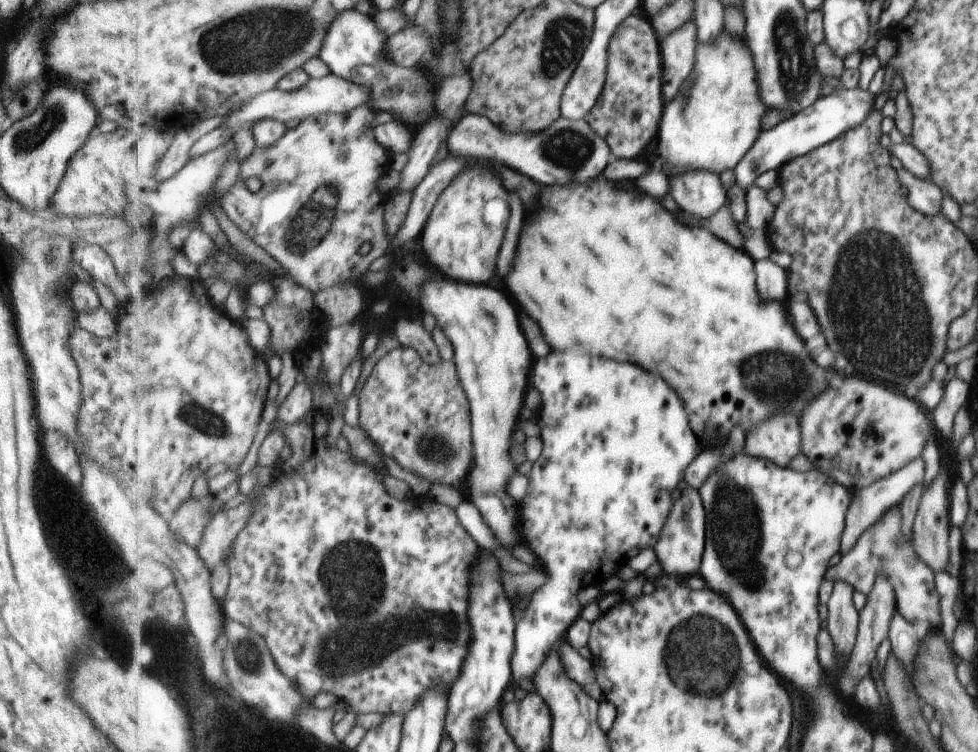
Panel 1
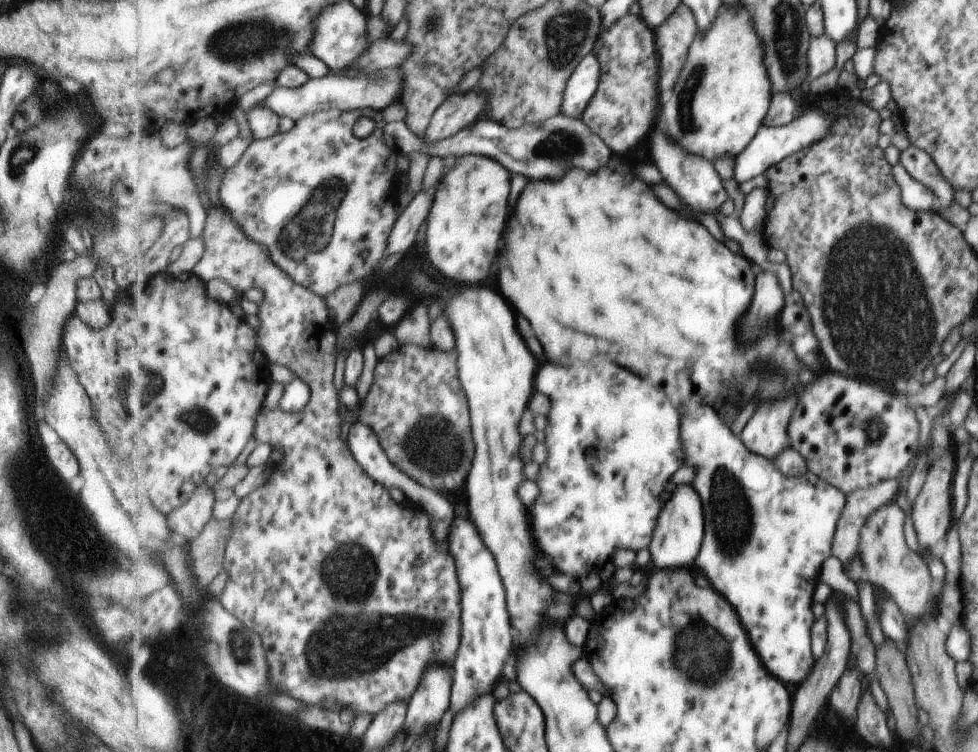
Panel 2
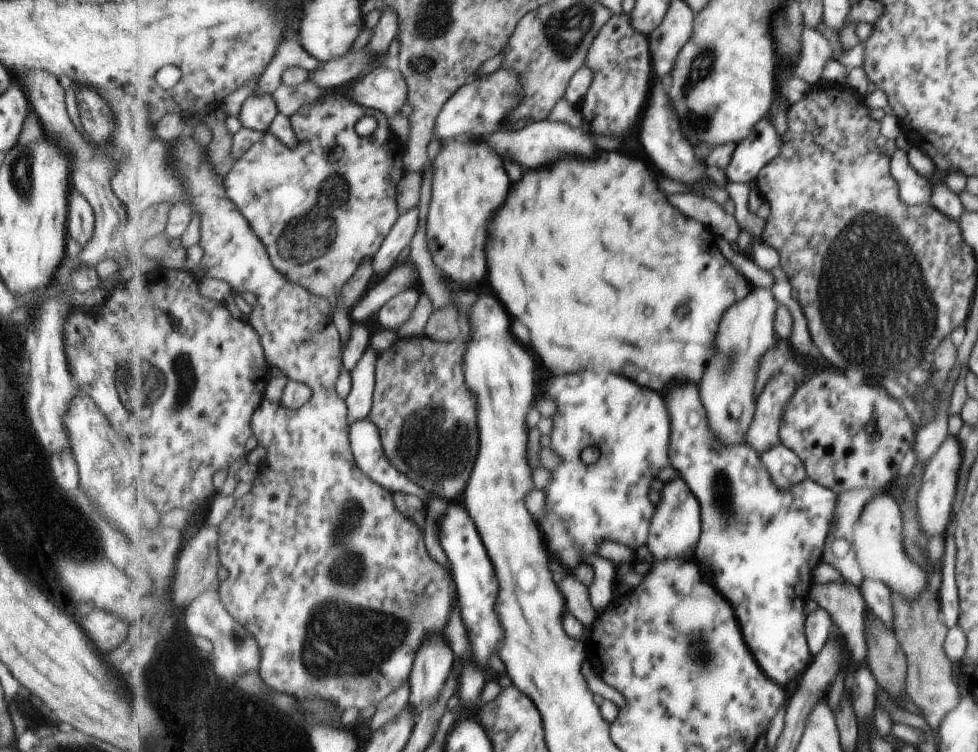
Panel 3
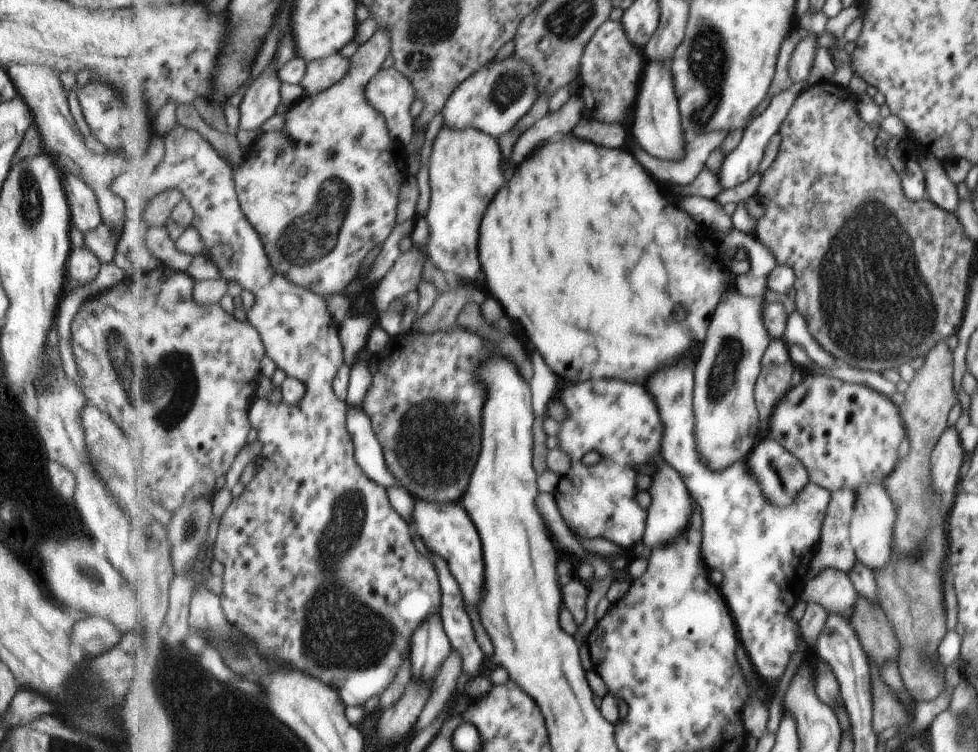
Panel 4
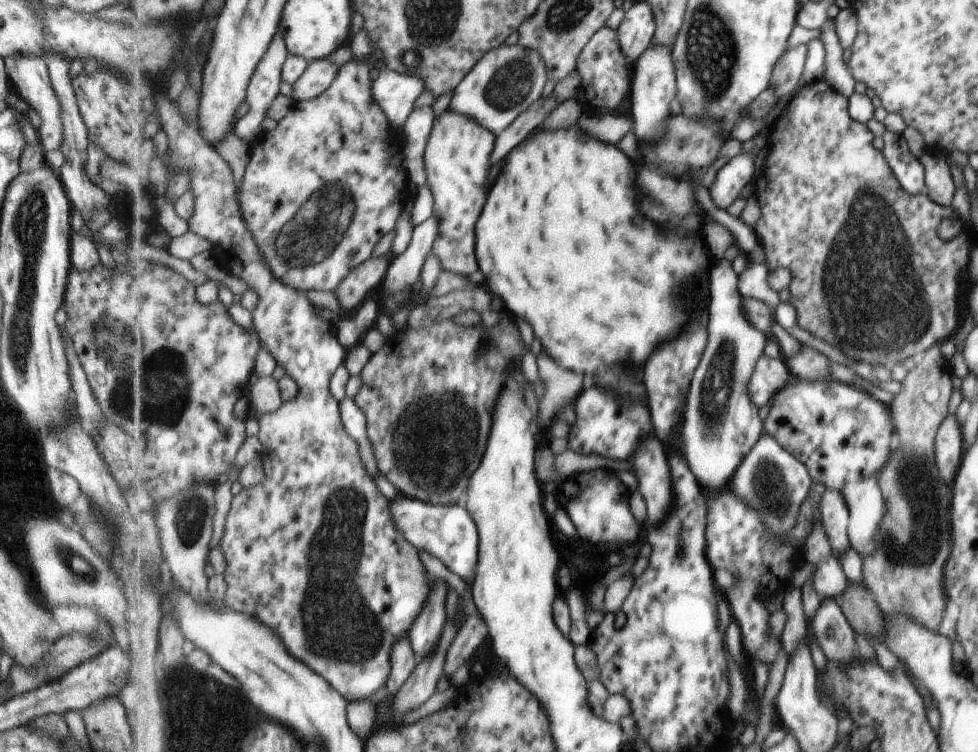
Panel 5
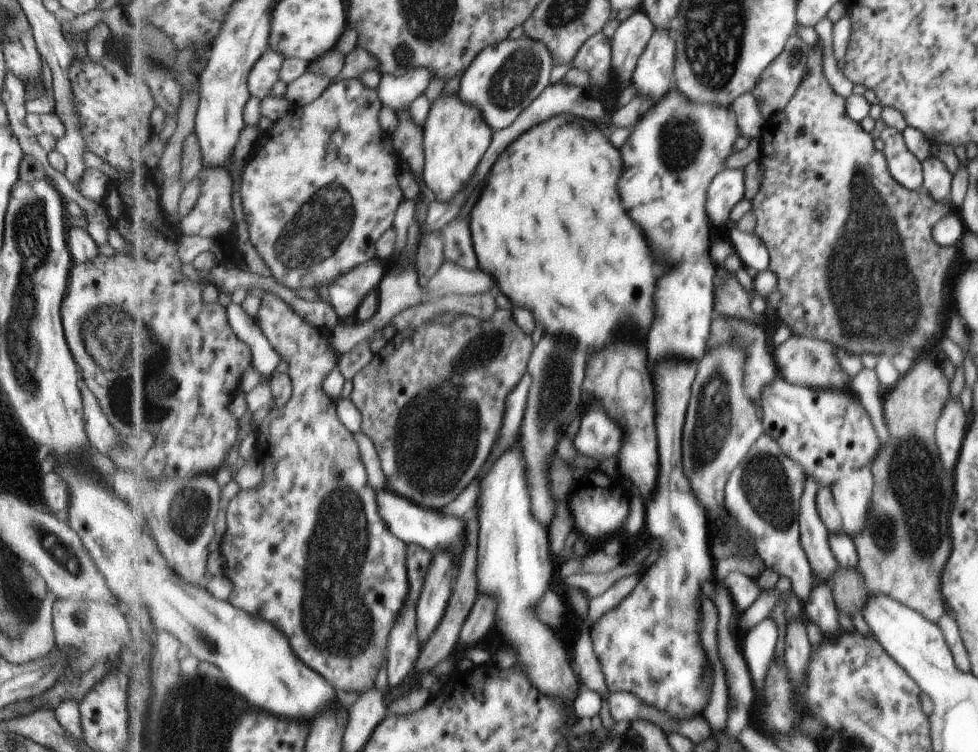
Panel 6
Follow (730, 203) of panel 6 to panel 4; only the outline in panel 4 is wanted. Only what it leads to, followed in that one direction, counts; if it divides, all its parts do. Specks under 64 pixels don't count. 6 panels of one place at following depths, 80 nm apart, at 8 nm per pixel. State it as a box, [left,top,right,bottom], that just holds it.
[718,82,808,189]

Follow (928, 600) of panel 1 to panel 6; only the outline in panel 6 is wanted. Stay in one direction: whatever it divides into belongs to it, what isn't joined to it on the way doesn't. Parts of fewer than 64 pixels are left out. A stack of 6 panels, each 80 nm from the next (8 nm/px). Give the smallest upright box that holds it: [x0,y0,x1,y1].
[828,465,873,540]

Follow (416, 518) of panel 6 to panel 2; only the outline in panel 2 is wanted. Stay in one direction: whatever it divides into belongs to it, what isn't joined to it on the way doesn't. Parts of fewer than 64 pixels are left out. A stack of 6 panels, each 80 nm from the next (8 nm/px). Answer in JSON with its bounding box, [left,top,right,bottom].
[448,518,513,712]

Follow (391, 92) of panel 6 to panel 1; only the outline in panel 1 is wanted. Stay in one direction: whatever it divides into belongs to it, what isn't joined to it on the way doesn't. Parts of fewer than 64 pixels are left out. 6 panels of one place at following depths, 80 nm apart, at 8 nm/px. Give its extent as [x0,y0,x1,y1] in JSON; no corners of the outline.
[223,73,371,132]

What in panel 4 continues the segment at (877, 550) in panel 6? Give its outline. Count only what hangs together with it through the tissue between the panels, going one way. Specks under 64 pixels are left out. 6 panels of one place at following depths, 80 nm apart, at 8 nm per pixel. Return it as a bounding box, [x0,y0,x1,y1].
[872,342,957,702]

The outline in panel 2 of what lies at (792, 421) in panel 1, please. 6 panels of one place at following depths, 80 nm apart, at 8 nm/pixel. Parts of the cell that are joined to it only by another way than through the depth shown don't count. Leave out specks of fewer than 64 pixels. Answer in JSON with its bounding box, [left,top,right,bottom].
[739,395,797,459]

